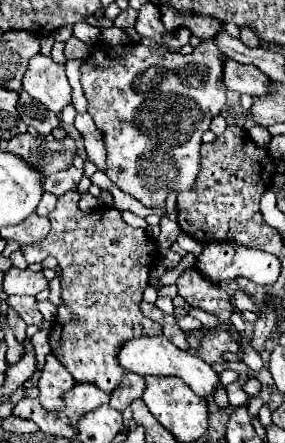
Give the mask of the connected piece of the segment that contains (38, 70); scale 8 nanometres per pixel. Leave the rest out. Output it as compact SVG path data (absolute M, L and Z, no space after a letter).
M36 54L30 60L22 80L22 88L58 116L62 108L70 104L72 88L66 78L64 64L54 62L50 56Z

